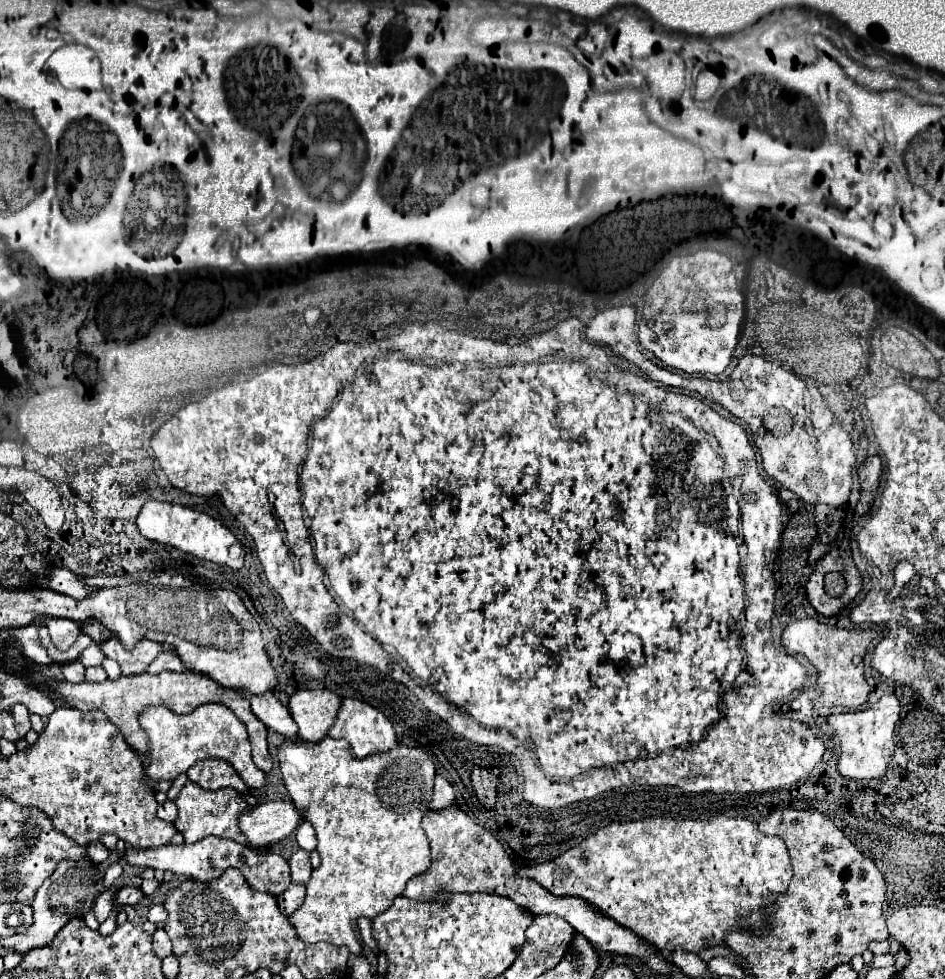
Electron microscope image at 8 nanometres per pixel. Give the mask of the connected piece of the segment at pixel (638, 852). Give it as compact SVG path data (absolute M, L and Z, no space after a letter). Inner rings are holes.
M714 816L710 820L644 818L638 822L612 822L550 862L518 868L516 876L532 878L556 896L584 898L618 924L640 934L666 956L676 948L698 952L706 948L708 940L724 944L724 938L738 926L758 932L766 916L762 906L772 902L774 892L786 892L792 866L786 844L778 836L762 834L752 820L730 816ZM738 886L746 886L750 894L738 896Z

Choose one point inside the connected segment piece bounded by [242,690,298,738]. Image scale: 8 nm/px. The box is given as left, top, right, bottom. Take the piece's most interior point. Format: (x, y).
(276, 717)

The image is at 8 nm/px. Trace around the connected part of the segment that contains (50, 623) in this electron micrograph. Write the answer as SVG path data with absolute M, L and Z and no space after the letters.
M46 618L46 626L50 628L52 642L54 642L58 648L62 648L62 650L70 648L70 646L76 642L78 634L82 634L82 630L80 630L80 624L78 624L78 622L74 622L74 620Z

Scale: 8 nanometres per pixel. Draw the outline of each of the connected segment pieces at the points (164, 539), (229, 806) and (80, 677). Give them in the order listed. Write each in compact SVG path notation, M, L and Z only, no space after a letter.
M148 500L138 514L136 526L138 526L140 534L146 536L148 540L168 544L172 548L194 554L194 556L214 562L214 564L226 564L234 570L240 570L244 566L245 552L236 536L226 526L222 526L218 520L214 520L202 512L196 512L192 508L184 508L184 506L168 504L168 502L160 502L160 500Z
M188 780L188 782L184 784L184 788L180 790L180 794L174 798L174 804L176 804L176 808L178 808L178 816L176 816L176 820L174 820L174 828L184 836L184 840L186 840L188 844L194 844L194 842L202 840L202 838L206 838L206 836L220 836L220 838L230 838L230 840L234 840L234 842L240 842L240 844L250 846L250 844L246 842L246 836L242 834L242 830L240 830L240 826L238 826L238 818L240 818L246 810L250 810L250 804L244 800L242 794L238 794L238 792L230 790L230 788L222 788L222 790L218 790L218 792L202 790L198 784L194 784L194 782Z
M80 661L68 662L62 665L64 679L71 683L80 683L85 680L86 668Z

